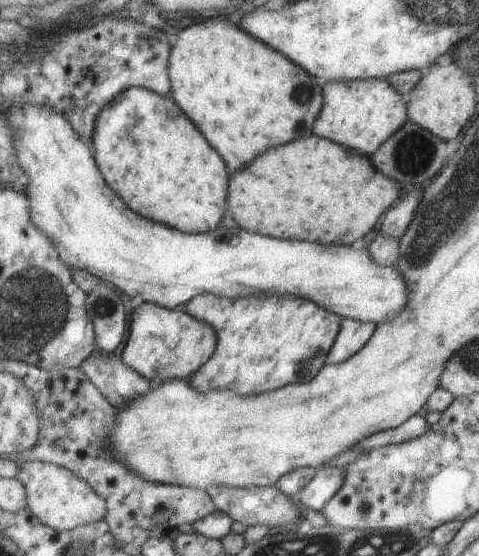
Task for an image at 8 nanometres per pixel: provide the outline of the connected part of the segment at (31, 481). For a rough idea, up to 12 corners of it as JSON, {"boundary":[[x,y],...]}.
{"boundary":[[20,461],[29,508],[55,530],[102,521],[109,505],[86,478]]}

